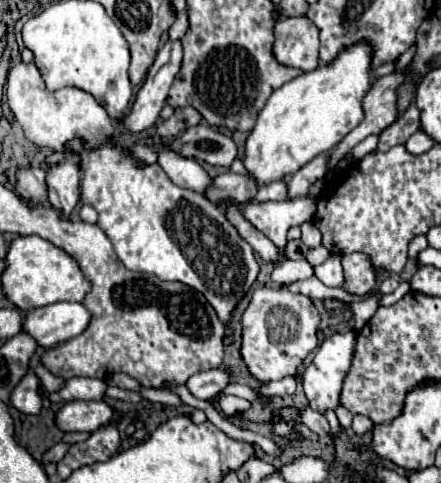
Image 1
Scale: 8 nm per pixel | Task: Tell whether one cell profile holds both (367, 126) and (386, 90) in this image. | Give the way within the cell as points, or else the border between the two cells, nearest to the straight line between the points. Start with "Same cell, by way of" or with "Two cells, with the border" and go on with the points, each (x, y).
Same cell, by way of (374, 105)

